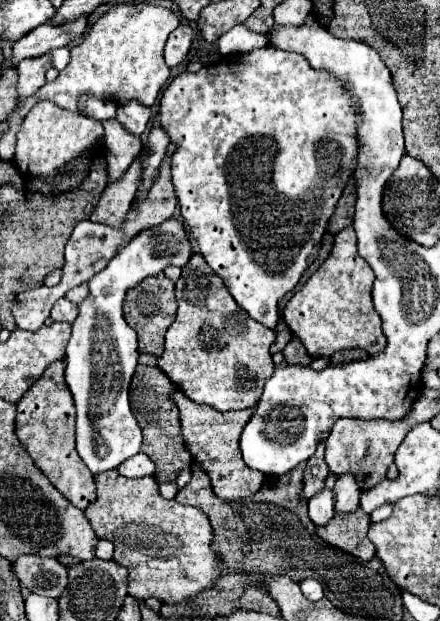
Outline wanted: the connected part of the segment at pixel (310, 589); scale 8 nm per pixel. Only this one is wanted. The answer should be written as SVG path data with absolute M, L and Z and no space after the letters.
M305 578L299 586L301 586L301 592L305 598L309 598L309 600L321 600L323 598L323 586L317 580Z

